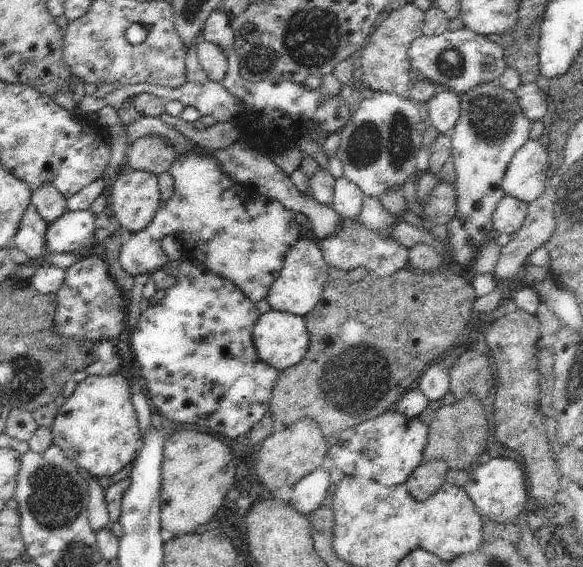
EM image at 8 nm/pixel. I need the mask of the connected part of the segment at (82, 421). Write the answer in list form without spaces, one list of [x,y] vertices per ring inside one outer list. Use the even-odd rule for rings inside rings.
[[[111,373],[107,376],[88,376],[76,386],[74,394],[67,398],[58,410],[51,432],[54,436],[53,444],[58,446],[64,455],[74,461],[78,467],[84,468],[96,479],[106,476],[110,480],[112,476],[134,461],[137,450],[140,448],[141,434],[128,380],[119,373]]]

